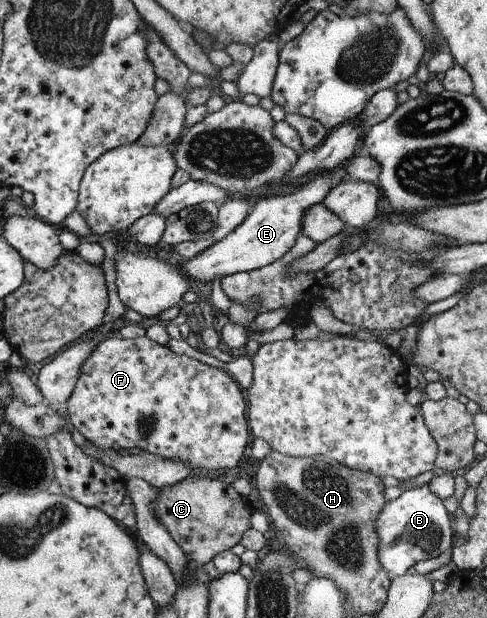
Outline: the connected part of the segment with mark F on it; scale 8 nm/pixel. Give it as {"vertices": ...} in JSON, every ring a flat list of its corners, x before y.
{"vertices":[[145,335,134,339,101,339,84,360,80,375,77,377,75,386,65,404,67,405,67,418,69,418,70,428,77,438,89,441,91,444,104,449,117,450,118,448,123,448,123,450,141,450,169,460,181,461,188,464,190,470,192,468,221,470,221,468,236,467,247,444,248,424,245,415,245,401,243,402,242,391,233,378,220,368,211,367,195,360,195,358,188,358,185,355,177,356,165,345,158,345,145,337]]}

